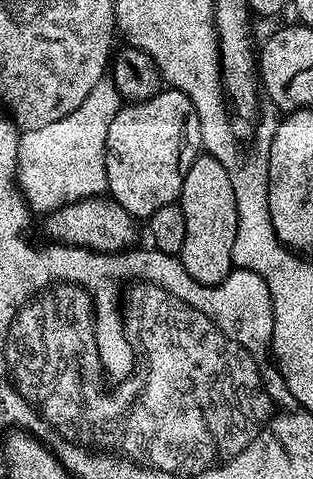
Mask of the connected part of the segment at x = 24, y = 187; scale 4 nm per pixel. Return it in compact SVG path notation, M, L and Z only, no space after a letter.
M106 78L95 82L91 94L87 94L87 98L83 98L83 103L76 110L71 110L67 118L59 118L59 122L50 122L47 126L26 128L18 135L17 183L34 213L48 214L68 204L102 195L108 189L105 165L107 130L111 130L111 122L115 122L115 114L121 107L123 107L123 101L119 90L112 79Z

